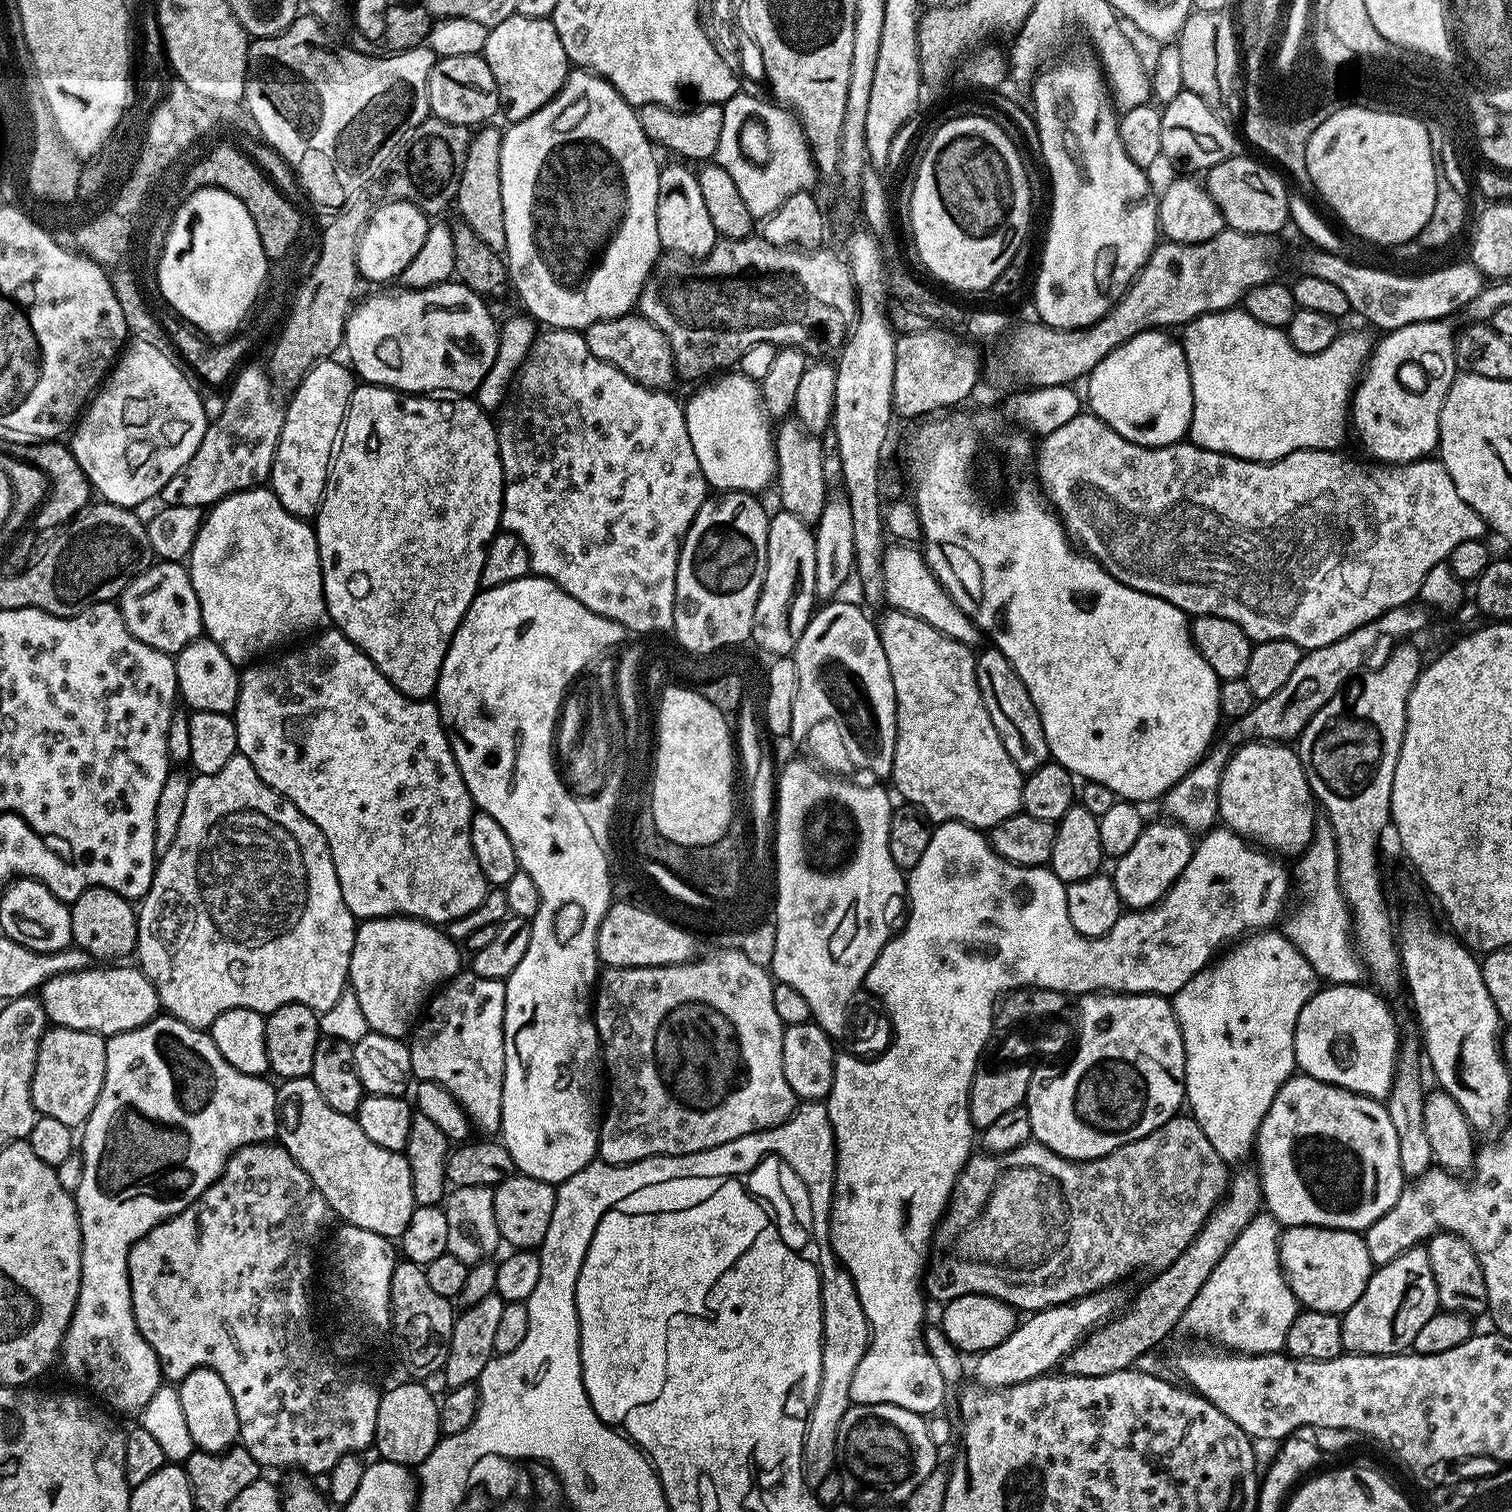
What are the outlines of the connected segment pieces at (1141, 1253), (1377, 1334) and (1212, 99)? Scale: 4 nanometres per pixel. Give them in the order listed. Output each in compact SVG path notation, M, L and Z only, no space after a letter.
M1177 1114L1171 1116L1158 1130L1146 1134L1146 1138L1138 1138L1129 1144L1115 1148L1110 1154L1099 1156L1093 1160L1068 1160L1065 1156L1054 1154L1044 1144L1029 1142L1018 1146L1012 1152L985 1151L984 1156L973 1154L958 1174L956 1185L952 1188L952 1196L948 1199L948 1208L944 1217L936 1225L930 1245L930 1263L922 1277L924 1291L939 1302L947 1302L954 1298L962 1298L966 1294L993 1296L1024 1314L1041 1312L1043 1308L1053 1308L1059 1304L1068 1304L1091 1292L1102 1292L1106 1288L1119 1285L1119 1280L1140 1272L1143 1268L1151 1270L1168 1268L1190 1246L1190 1242L1202 1230L1202 1226L1216 1205L1224 1198L1230 1179L1229 1165L1210 1146L1206 1134L1202 1134L1202 1126L1193 1120L1191 1115Z
M1428 1249L1406 1250L1389 1264L1379 1265L1368 1279L1362 1298L1340 1316L1344 1352L1358 1356L1394 1356L1412 1347L1418 1330L1440 1308L1434 1270L1430 1270Z
M1189 12L1175 41L1182 58L1182 82L1189 92L1198 94L1206 106L1217 114L1224 114L1228 99L1232 96L1232 83L1236 80L1236 67L1242 64L1242 52L1238 47L1238 32L1234 20L1224 12Z

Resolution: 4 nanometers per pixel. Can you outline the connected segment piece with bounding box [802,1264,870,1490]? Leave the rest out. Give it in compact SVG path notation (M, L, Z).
M843 1264L832 1266L830 1272L836 1282L820 1297L822 1314L824 1315L824 1331L826 1347L821 1353L821 1364L824 1366L824 1388L818 1388L816 1416L812 1416L812 1424L808 1427L808 1442L804 1445L802 1470L804 1481L808 1487L816 1490L827 1478L833 1475L838 1464L838 1426L852 1404L850 1398L850 1378L854 1378L854 1370L858 1370L858 1362L862 1362L862 1354L868 1349L870 1329L868 1319L862 1310L862 1302L858 1302L858 1294L850 1274Z

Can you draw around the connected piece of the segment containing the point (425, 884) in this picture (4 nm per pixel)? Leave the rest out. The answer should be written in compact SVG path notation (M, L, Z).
M338 630L321 631L317 640L309 642L305 648L296 648L277 660L265 659L253 662L240 672L240 689L234 719L236 722L236 743L239 755L250 758L250 766L278 794L285 796L326 838L330 846L330 858L334 858L334 870L338 874L338 886L342 886L342 902L350 910L357 921L363 922L382 918L383 916L412 916L416 920L426 920L430 924L446 926L451 920L470 914L484 900L490 891L490 885L478 866L478 858L474 858L474 846L470 846L470 822L474 805L472 795L468 792L466 782L460 773L458 762L452 753L452 743L448 741L448 733L440 720L439 707L431 699L412 700L390 683L370 662L370 658L350 638L346 638Z

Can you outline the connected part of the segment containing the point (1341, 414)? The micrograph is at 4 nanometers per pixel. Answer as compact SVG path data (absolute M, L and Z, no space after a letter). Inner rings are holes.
M1239 307L1230 308L1226 312L1211 312L1205 316L1199 316L1197 320L1191 320L1183 329L1182 343L1186 362L1190 370L1190 382L1192 383L1192 421L1188 427L1187 439L1199 448L1205 448L1211 452L1224 452L1228 456L1237 456L1243 460L1270 461L1278 458L1286 458L1286 454L1294 454L1298 450L1310 450L1311 448L1327 448L1329 450L1339 449L1340 443L1344 440L1344 435L1350 432L1350 401L1353 391L1368 363L1374 347L1373 337L1368 337L1364 332L1344 332L1341 331L1318 354L1304 356L1288 341L1288 333L1283 328L1266 326L1258 322L1258 318L1250 318L1250 314Z

